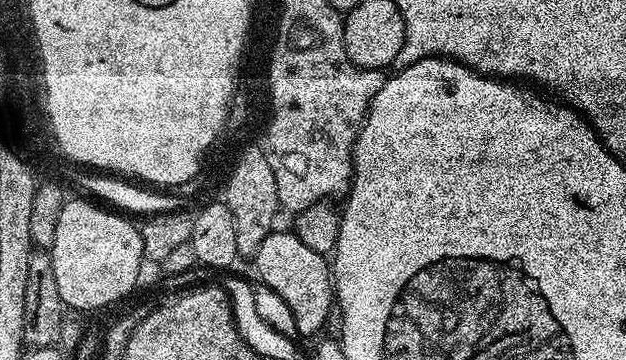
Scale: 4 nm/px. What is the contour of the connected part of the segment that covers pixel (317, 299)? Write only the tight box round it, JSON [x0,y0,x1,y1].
[252,231,336,337]

